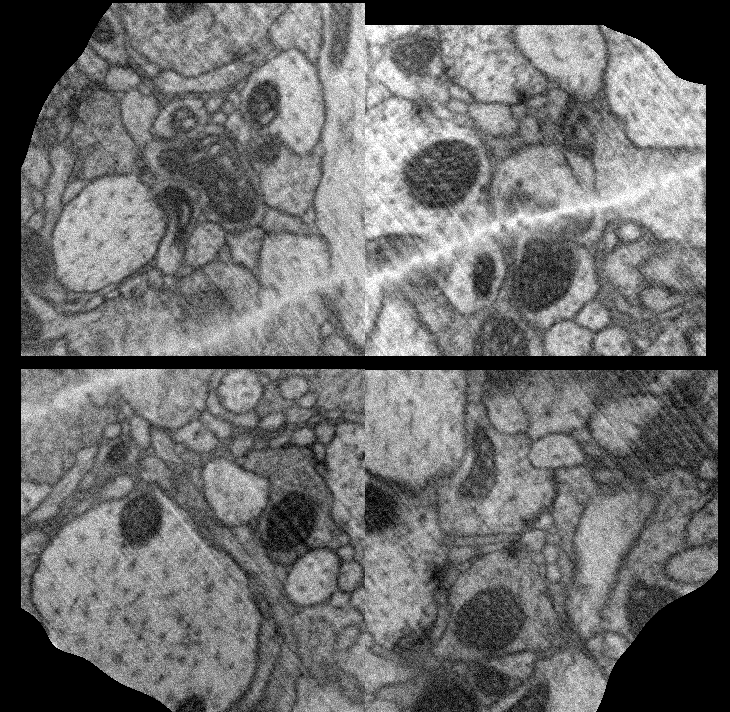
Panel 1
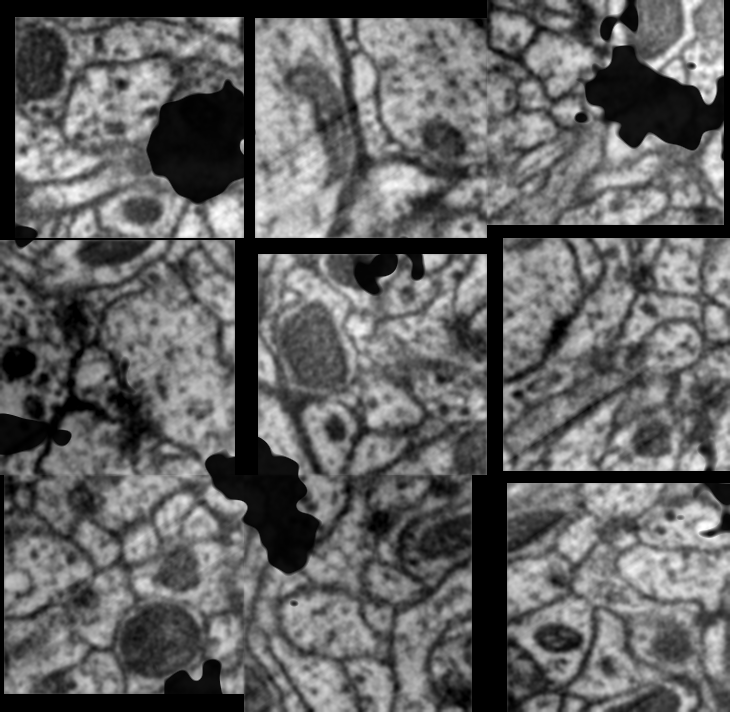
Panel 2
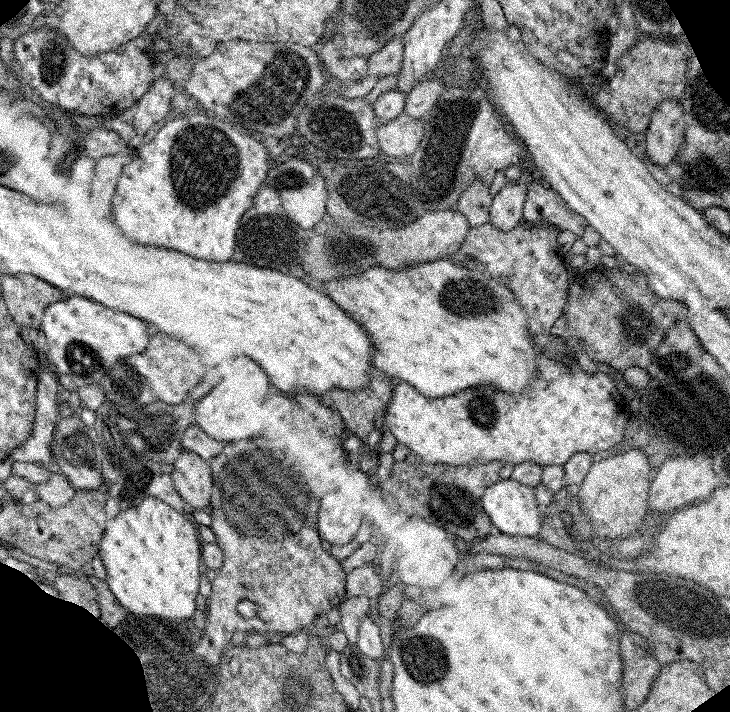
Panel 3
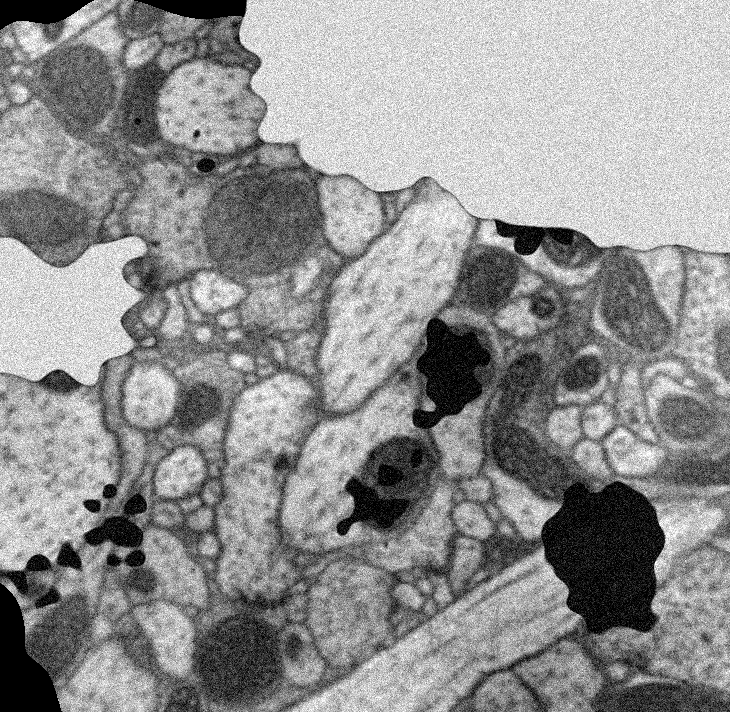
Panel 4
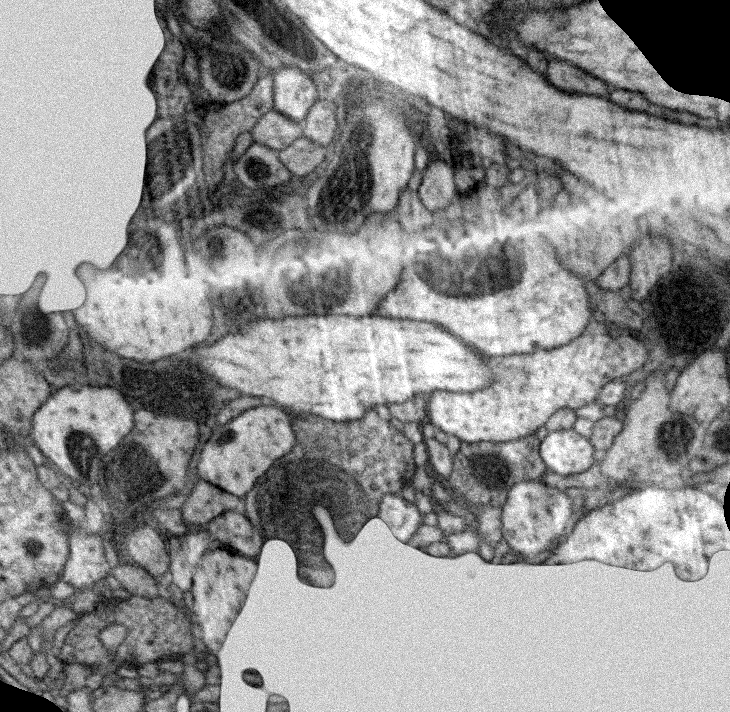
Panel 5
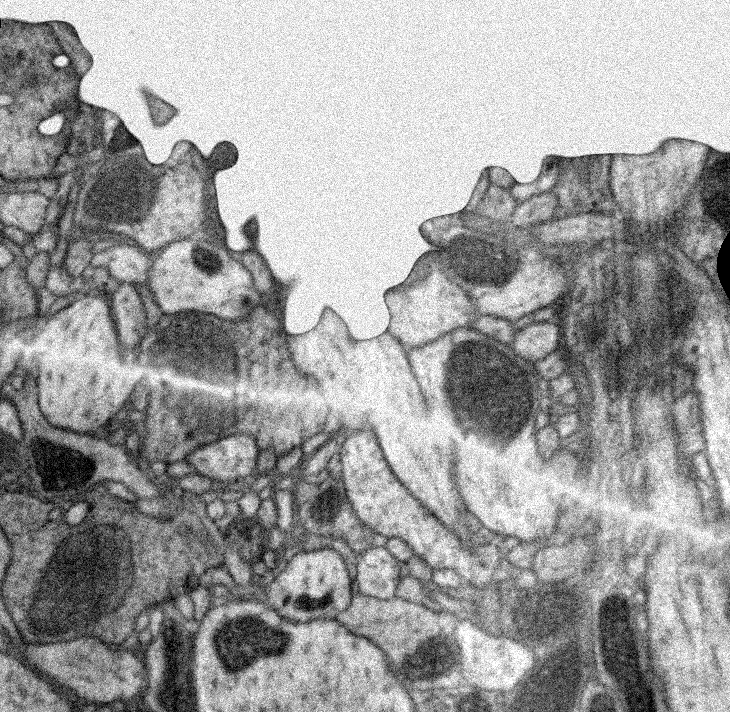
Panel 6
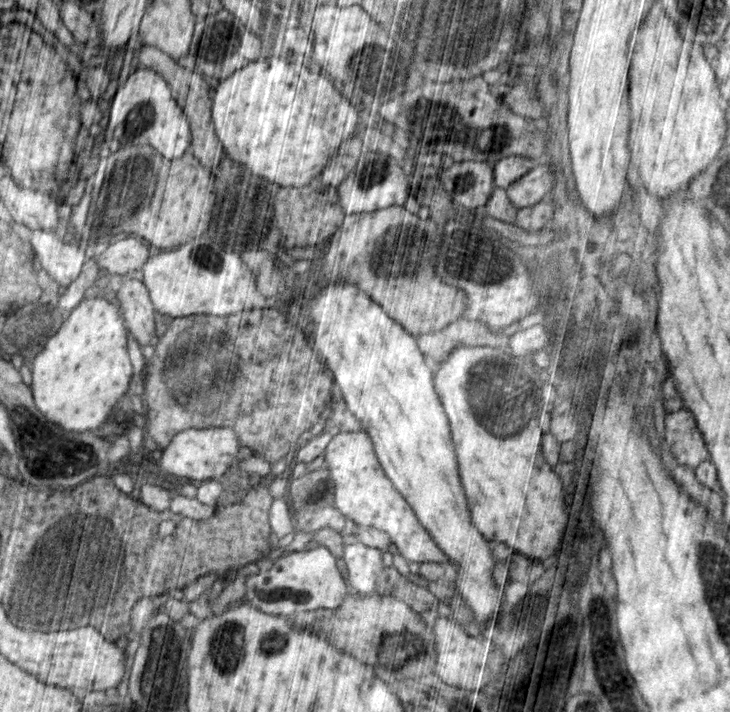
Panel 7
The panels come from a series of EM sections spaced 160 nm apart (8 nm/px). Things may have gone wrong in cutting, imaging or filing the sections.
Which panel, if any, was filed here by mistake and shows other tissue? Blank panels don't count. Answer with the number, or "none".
2

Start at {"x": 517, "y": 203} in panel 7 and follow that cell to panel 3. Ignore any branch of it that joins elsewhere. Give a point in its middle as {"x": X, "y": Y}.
{"x": 436, "y": 27}

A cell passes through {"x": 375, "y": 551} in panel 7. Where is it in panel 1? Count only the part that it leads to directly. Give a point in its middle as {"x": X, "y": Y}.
{"x": 313, "y": 579}

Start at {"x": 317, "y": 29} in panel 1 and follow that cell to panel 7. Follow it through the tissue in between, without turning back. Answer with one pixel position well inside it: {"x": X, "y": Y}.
{"x": 168, "y": 26}

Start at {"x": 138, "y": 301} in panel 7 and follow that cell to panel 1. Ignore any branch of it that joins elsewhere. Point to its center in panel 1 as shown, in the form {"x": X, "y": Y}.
{"x": 207, "y": 238}

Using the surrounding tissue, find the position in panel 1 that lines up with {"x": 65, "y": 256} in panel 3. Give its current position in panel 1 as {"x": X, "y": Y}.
{"x": 355, "y": 36}

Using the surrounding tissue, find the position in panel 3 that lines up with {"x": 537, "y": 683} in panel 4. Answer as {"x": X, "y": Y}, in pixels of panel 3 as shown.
{"x": 648, "y": 121}

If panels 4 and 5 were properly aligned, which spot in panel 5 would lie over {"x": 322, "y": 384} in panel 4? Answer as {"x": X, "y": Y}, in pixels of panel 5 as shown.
{"x": 420, "y": 377}

